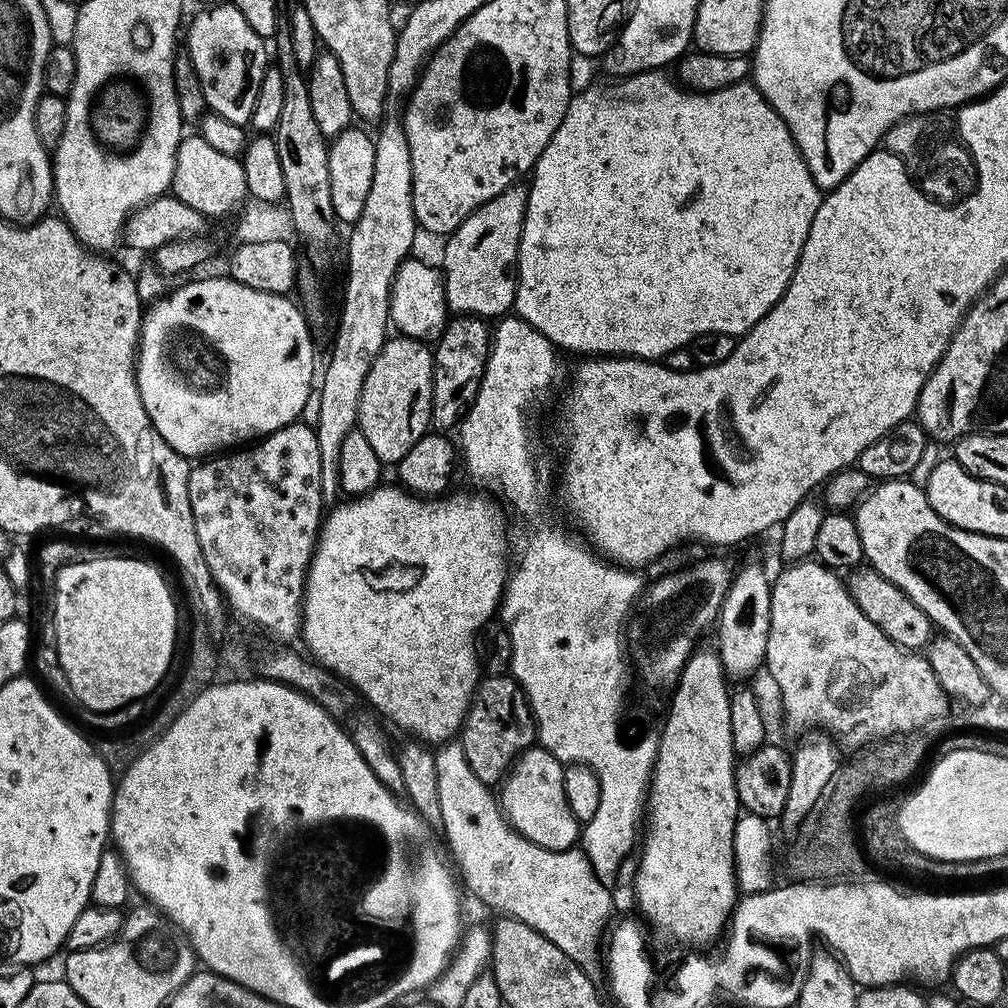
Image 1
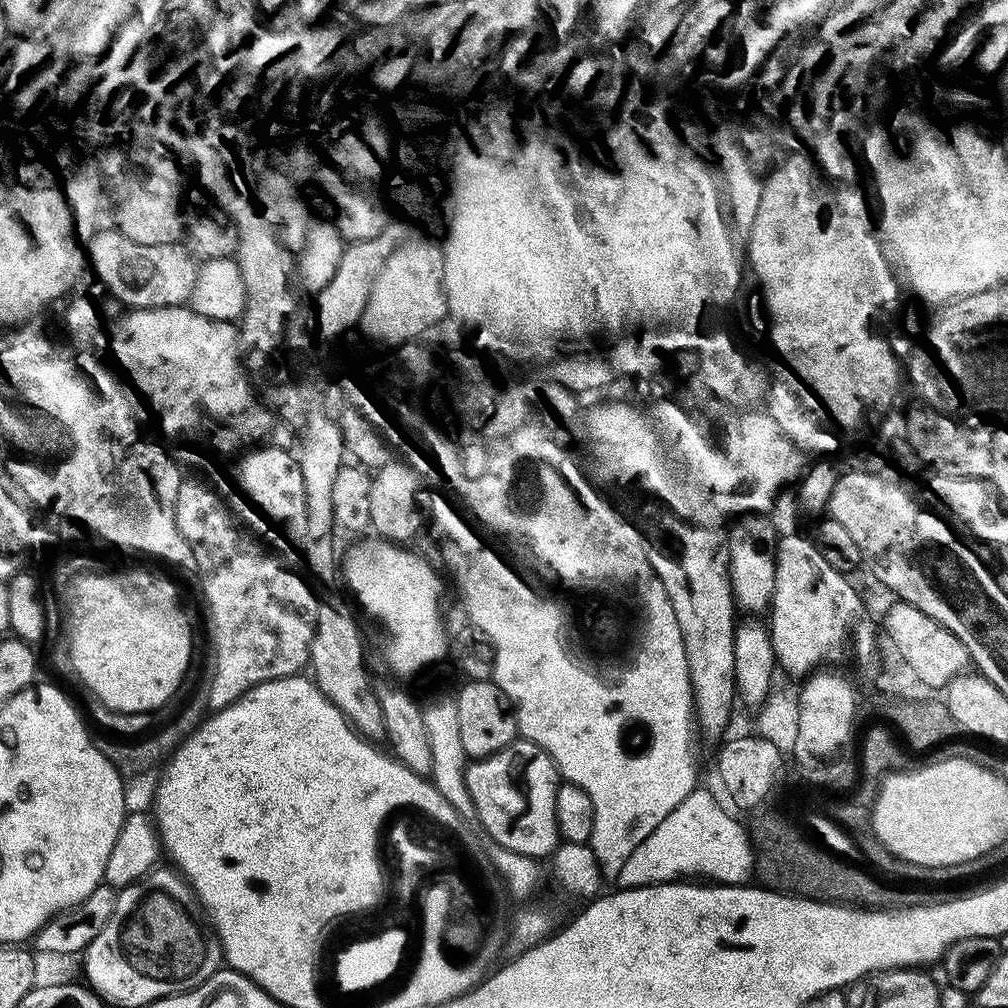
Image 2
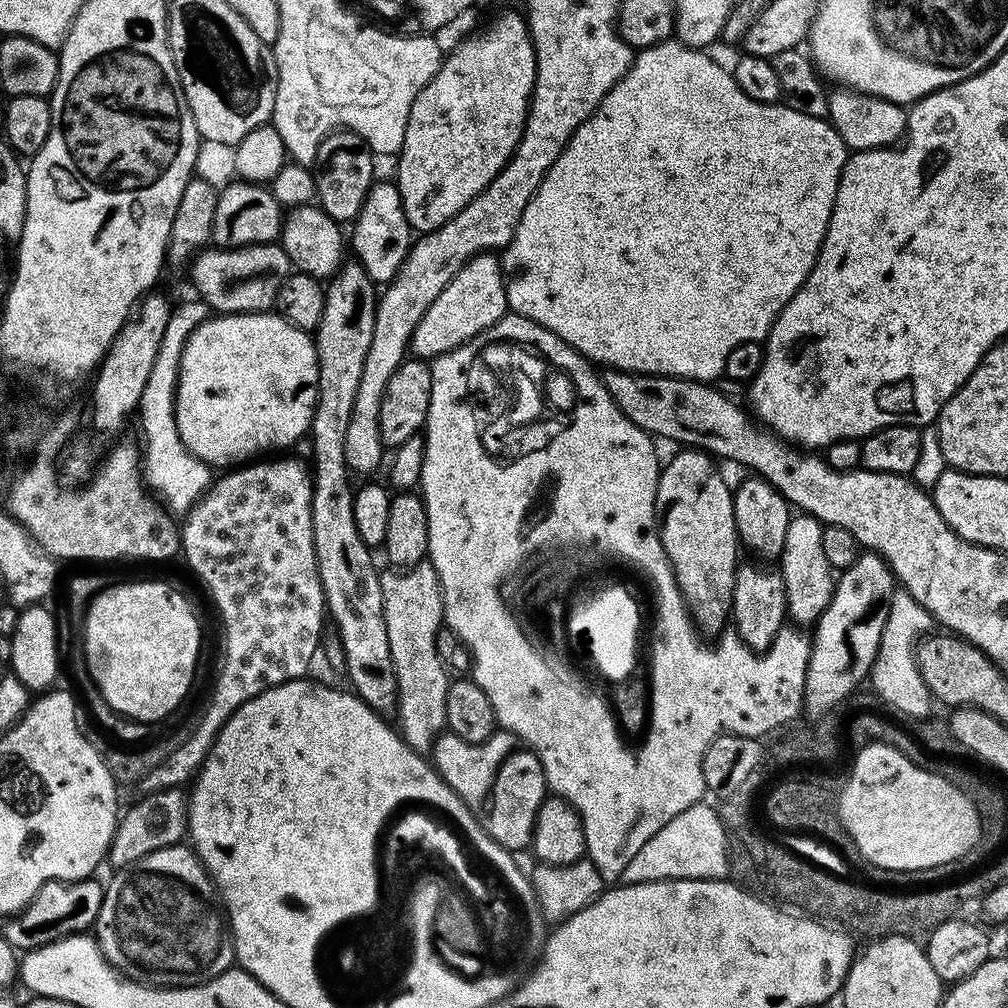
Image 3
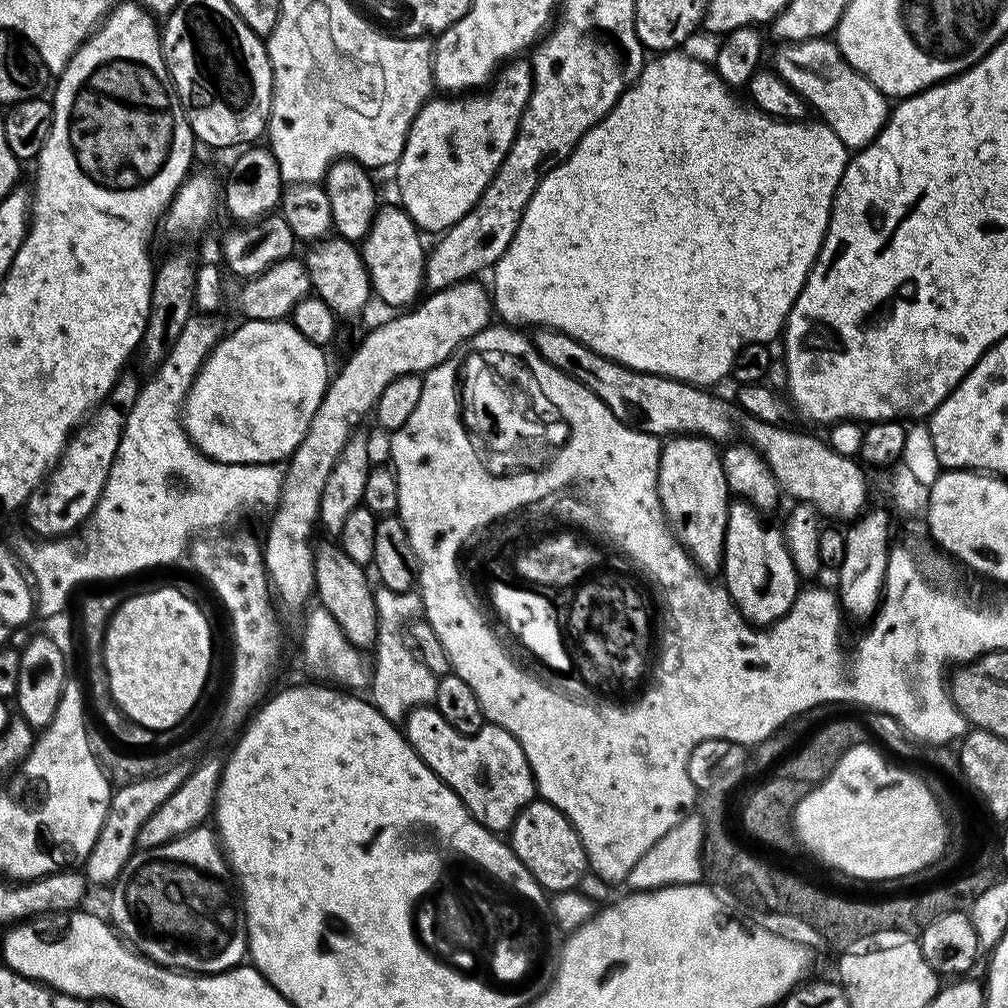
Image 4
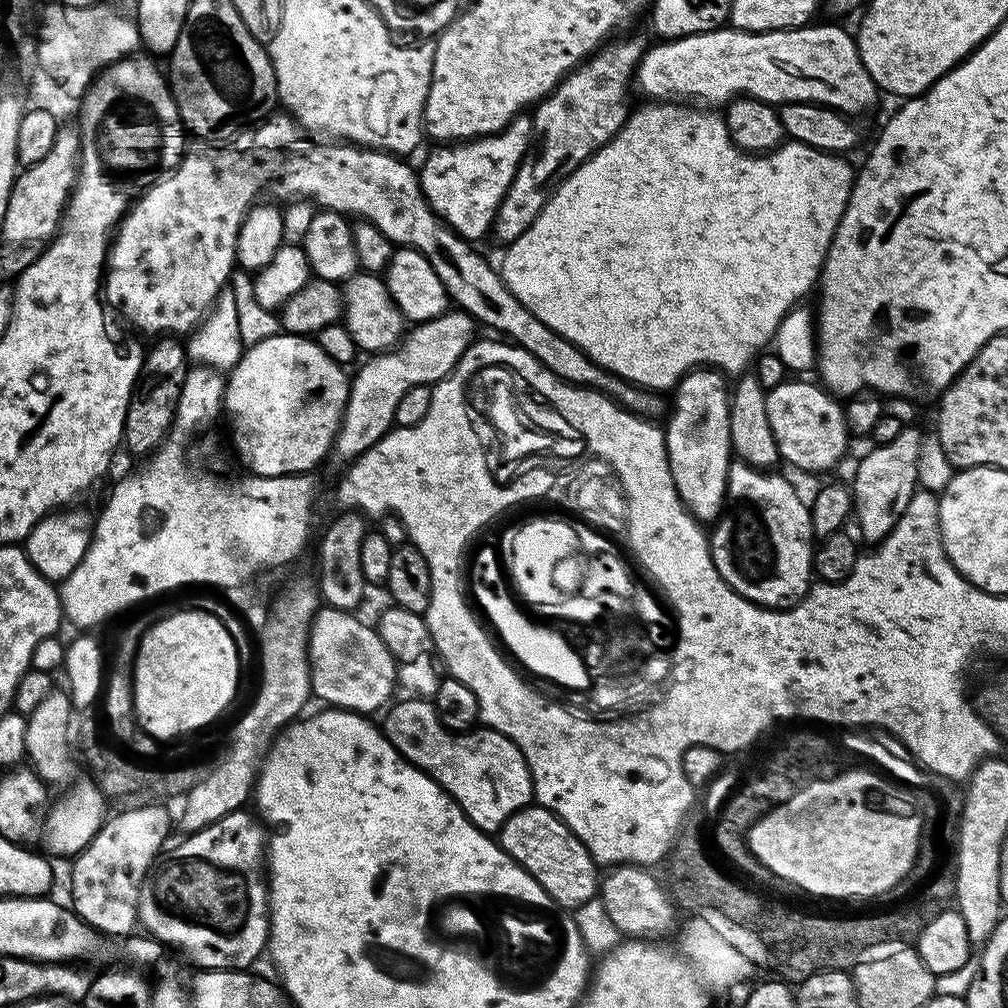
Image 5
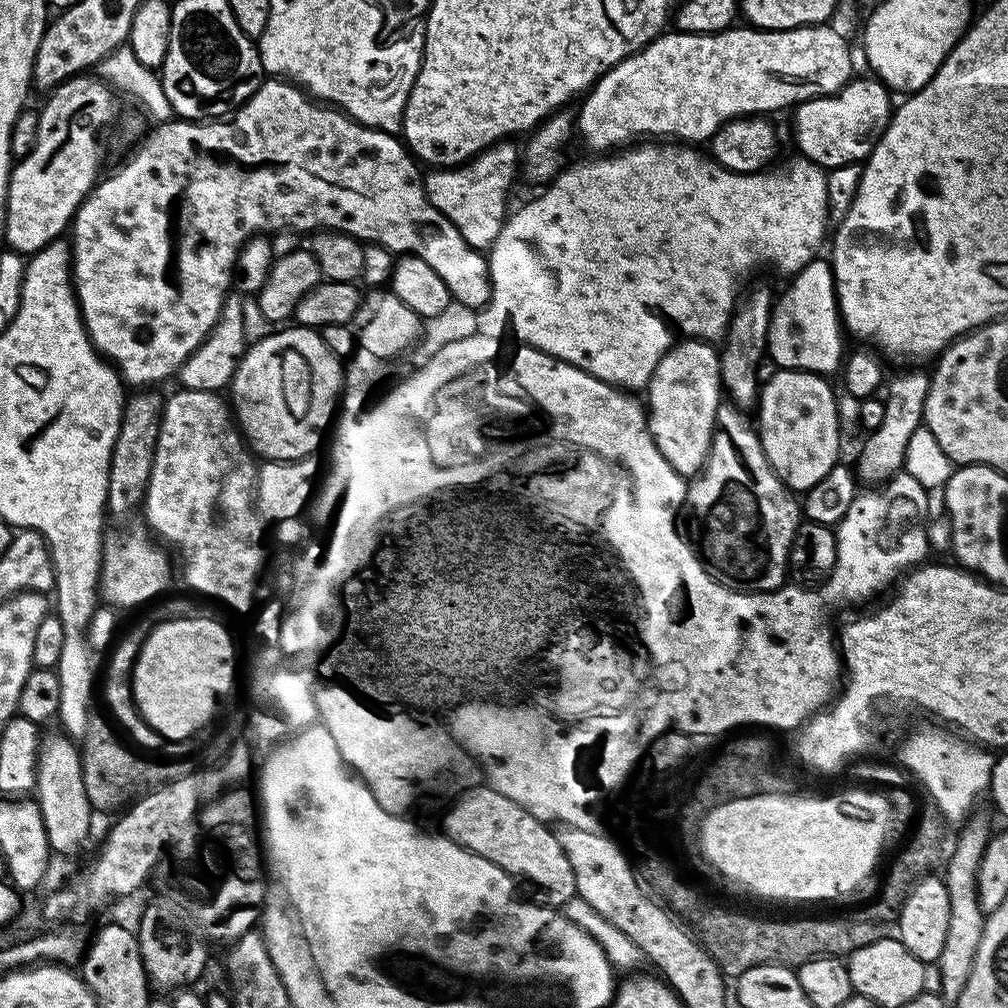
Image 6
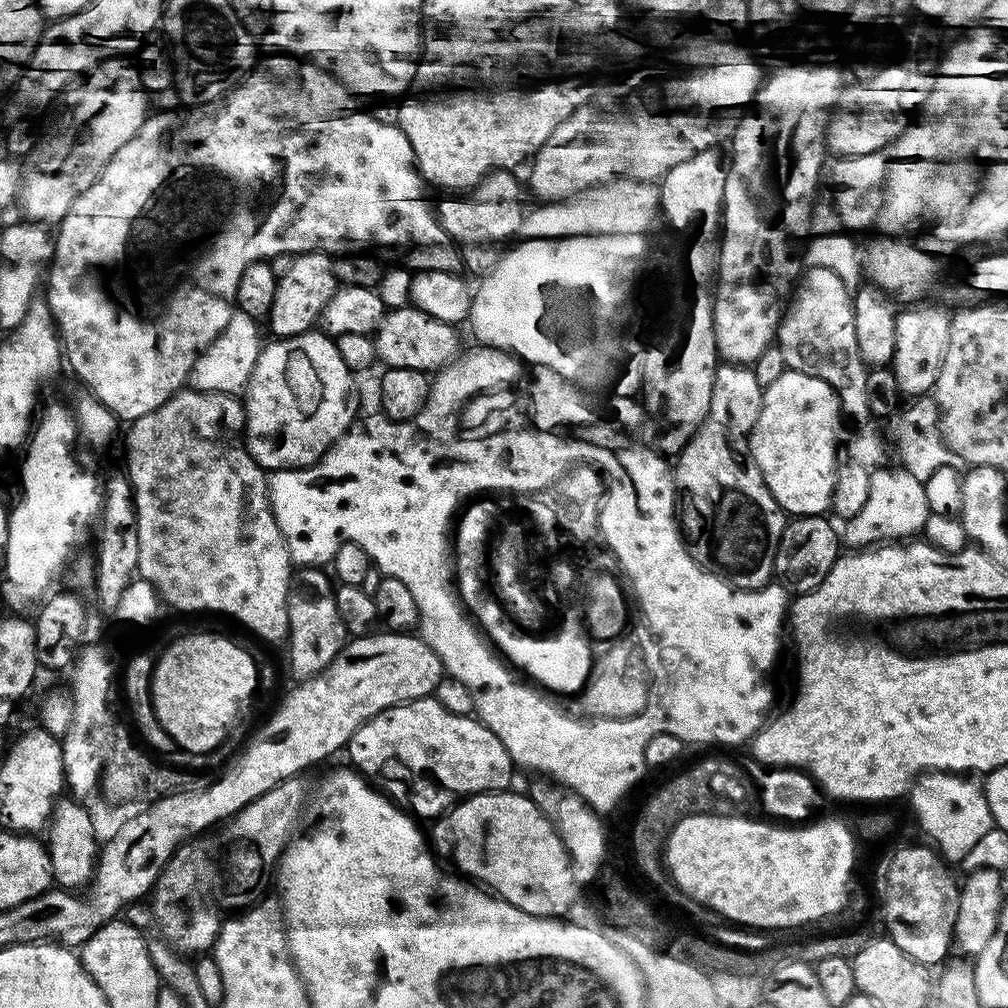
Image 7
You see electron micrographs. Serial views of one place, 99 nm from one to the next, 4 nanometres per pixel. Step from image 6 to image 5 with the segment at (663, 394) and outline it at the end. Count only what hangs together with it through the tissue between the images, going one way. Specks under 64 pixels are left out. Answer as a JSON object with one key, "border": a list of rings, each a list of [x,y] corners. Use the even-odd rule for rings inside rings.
{"border":[[[693,370],[679,377],[676,400],[680,405],[673,410],[668,428],[663,429],[672,485],[676,487],[681,502],[697,521],[715,521],[726,504],[730,463],[730,400],[723,392],[724,380],[720,376],[723,375],[716,370]]]}

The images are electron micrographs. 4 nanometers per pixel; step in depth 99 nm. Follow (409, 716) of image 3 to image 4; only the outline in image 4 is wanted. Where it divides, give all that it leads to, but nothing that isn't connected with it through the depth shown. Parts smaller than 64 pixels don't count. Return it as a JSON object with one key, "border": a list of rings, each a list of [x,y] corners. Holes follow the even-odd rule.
{"border":[[[383,586],[375,589],[376,617],[376,668],[370,672],[370,702],[391,724],[399,725],[407,720],[409,712],[415,708],[431,705],[436,699],[437,673],[432,673],[414,653],[408,649],[404,641],[404,624],[411,622],[422,612],[419,591],[395,592]]]}

